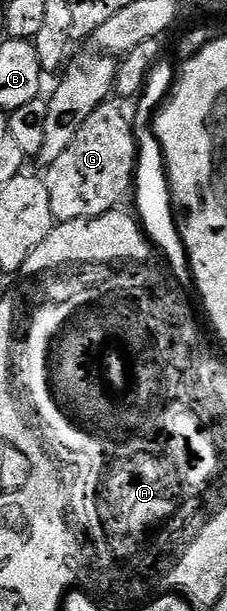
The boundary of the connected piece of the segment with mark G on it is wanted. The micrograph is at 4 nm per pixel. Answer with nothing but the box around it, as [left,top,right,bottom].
[43,102,138,221]

